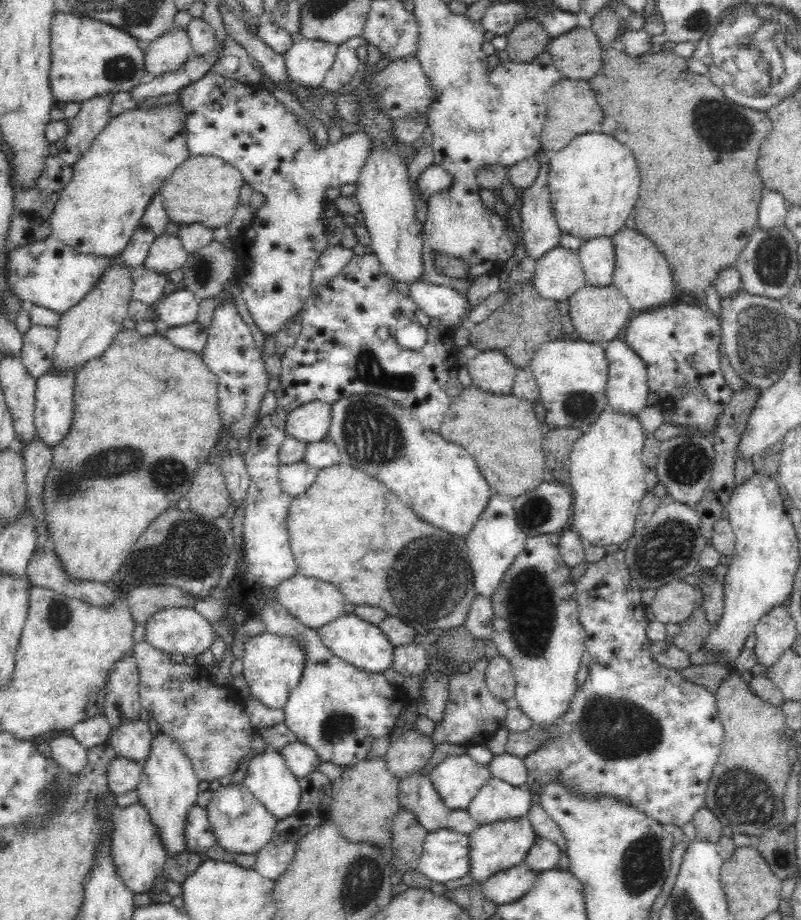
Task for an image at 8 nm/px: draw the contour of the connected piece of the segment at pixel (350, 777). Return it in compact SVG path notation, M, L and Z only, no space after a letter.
M384 756L360 760L342 768L342 772L331 782L331 804L329 818L350 842L371 842L379 846L385 857L390 857L391 828L399 811L399 782L389 770Z

